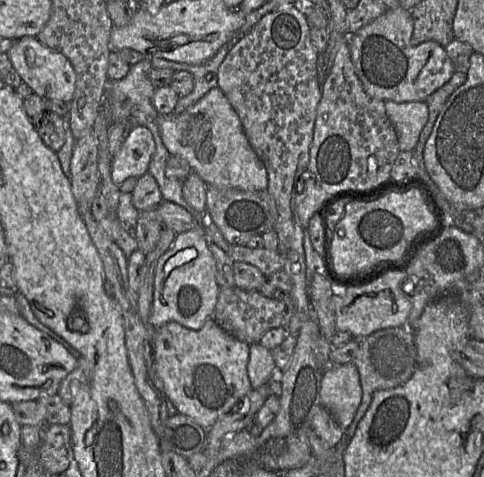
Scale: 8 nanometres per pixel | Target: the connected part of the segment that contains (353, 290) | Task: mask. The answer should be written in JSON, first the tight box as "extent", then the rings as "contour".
{"extent":[332,271,412,339],"contour":[[[390,271],[371,281],[352,284],[343,289],[343,295],[332,295],[336,331],[349,332],[352,339],[363,339],[372,333],[390,327],[406,326],[412,301],[404,291],[404,284],[410,282],[406,272]]]}

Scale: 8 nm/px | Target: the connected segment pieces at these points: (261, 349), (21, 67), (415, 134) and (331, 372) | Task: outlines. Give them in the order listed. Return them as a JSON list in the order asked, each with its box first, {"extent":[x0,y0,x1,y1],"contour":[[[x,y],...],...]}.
[{"extent":[247,342,276,389],"contour":[[[259,342],[250,344],[247,372],[252,389],[270,383],[272,378],[276,376],[272,351]]]},{"extent":[6,37,76,103],"contour":[[[23,37],[16,40],[6,54],[22,82],[27,84],[35,94],[46,100],[71,103],[76,89],[76,73],[67,57],[44,46],[37,37]]]},{"extent":[385,100,429,151],"contour":[[[387,100],[385,109],[396,129],[400,151],[414,151],[420,133],[429,118],[426,101],[395,102]]]},{"extent":[320,362,362,429],"contour":[[[354,362],[329,366],[320,387],[320,403],[335,418],[342,429],[352,423],[360,405],[362,388]]]}]

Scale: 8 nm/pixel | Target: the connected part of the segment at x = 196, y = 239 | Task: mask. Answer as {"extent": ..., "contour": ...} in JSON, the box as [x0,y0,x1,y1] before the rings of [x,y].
{"extent":[149,215,220,330],"contour":[[[203,215],[201,220],[194,219],[198,225],[191,230],[176,233],[174,242],[158,260],[149,315],[149,322],[155,328],[173,321],[186,328],[199,330],[213,316],[220,289],[216,262],[204,233]]]}

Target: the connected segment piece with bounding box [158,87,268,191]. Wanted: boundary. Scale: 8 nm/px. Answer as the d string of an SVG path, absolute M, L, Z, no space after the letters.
M219 87L211 89L194 105L180 114L160 115L158 122L160 137L170 155L177 155L188 162L207 185L217 188L238 188L249 191L267 190L268 174L245 134L242 121Z

